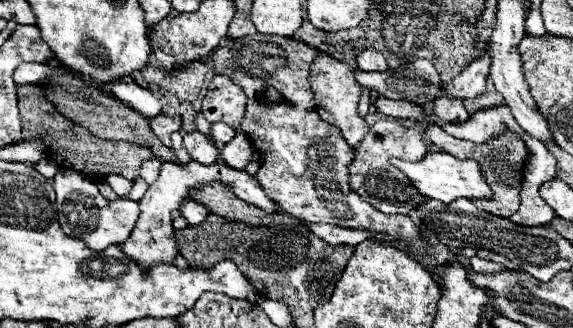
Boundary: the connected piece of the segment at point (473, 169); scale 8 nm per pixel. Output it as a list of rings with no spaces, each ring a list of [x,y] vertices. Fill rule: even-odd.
[[[430,152],[420,162],[402,162],[396,158],[392,158],[390,162],[400,168],[424,196],[440,200],[444,204],[450,204],[458,198],[492,198],[492,190],[482,174],[482,166],[476,160],[460,160],[446,152]]]

